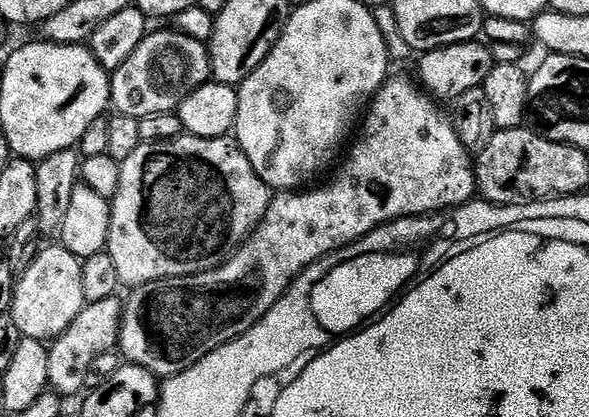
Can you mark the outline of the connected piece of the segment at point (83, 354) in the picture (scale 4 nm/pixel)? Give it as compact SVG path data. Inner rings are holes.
M110 297L85 305L70 328L53 341L49 349L49 383L59 395L66 397L80 393L86 380L91 378L97 359L117 347L123 318L123 305L120 300L117 300L115 297Z

